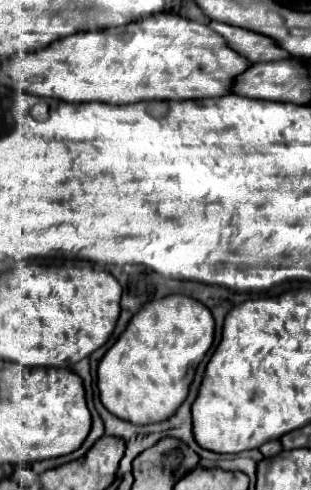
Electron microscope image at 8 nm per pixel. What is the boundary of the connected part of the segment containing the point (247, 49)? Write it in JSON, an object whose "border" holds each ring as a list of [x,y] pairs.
{"border":[[[211,22],[209,24],[217,34],[221,34],[239,54],[249,58],[251,62],[273,62],[273,60],[285,60],[289,54],[277,46],[275,40],[245,30],[245,28],[235,28],[223,22]]]}

